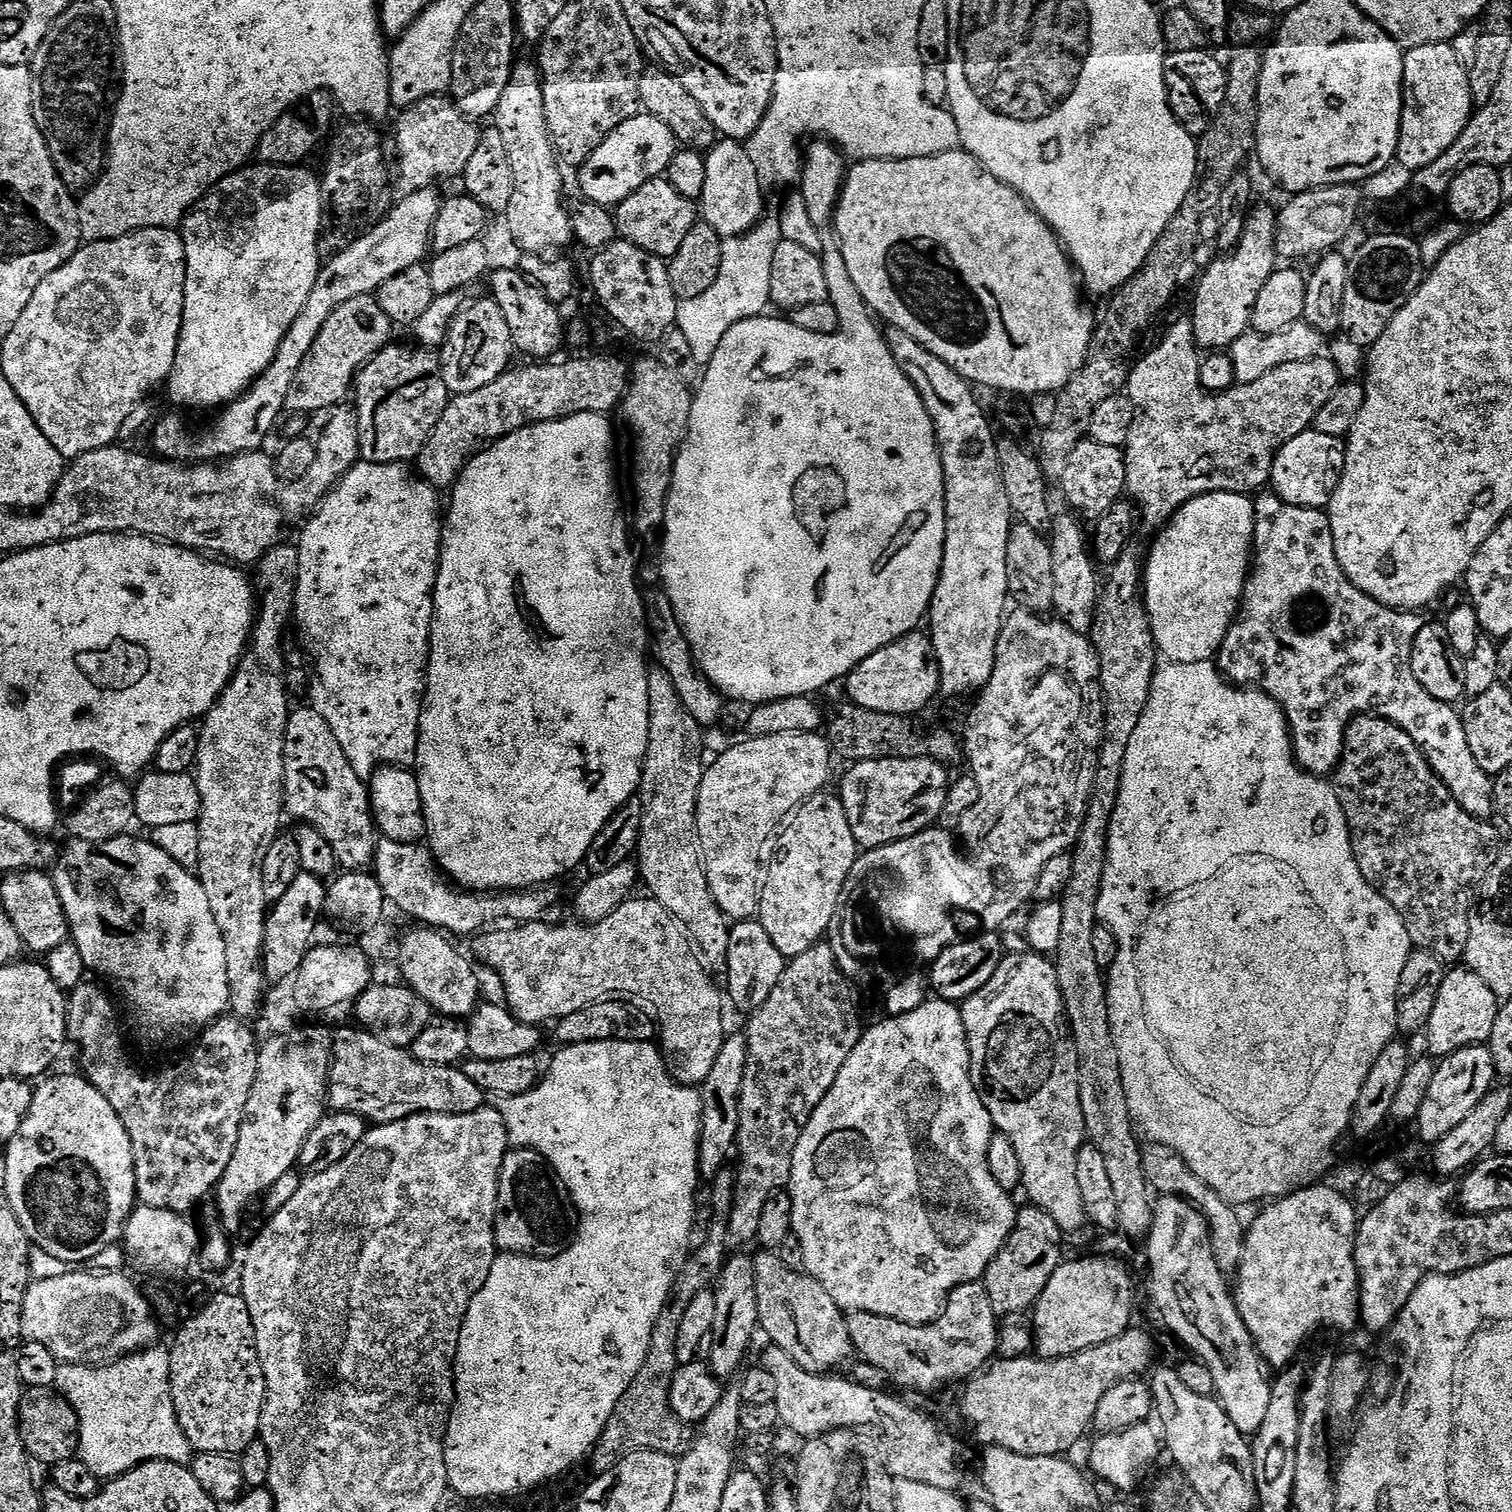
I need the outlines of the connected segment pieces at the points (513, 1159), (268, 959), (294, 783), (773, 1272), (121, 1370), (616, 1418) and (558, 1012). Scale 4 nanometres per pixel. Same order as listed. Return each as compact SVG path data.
M512 1148L504 1155L496 1207L496 1247L501 1253L541 1258L560 1256L576 1240L579 1223L580 1212L572 1201L572 1192L562 1182L550 1161L532 1148Z
M309 872L298 874L290 890L271 905L264 924L264 974L269 981L291 981L302 966L309 948L313 947L316 927L324 916L326 884L323 879Z
M342 754L342 766L340 770L284 770L284 807L289 817L293 816L296 822L311 824L313 828L317 828L326 838L326 842L330 842L330 846L334 846L334 854L336 855L336 863L344 870L364 870L369 867L376 859L376 845L378 843L378 829L376 821L372 818L372 802L368 798L368 785L365 777L354 774L354 766L350 766L350 758L346 758L346 754Z
M760 1250L757 1253L754 1256L754 1282L762 1332L772 1339L769 1341L775 1347L786 1350L786 1354L790 1354L790 1358L794 1358L794 1362L798 1362L798 1366L802 1366L802 1370L812 1376L823 1376L840 1370L854 1356L845 1313L836 1305L834 1298L822 1290L822 1282L803 1270L795 1272L787 1268L775 1251Z
M160 1347L145 1348L143 1352L135 1352L133 1356L124 1356L120 1360L114 1360L112 1363L103 1366L93 1366L83 1362L68 1362L72 1364L61 1363L57 1367L56 1383L54 1385L55 1391L59 1392L61 1396L65 1396L72 1403L80 1419L79 1459L84 1462L96 1477L115 1478L123 1476L125 1472L129 1472L132 1468L137 1468L139 1464L145 1464L151 1460L169 1460L175 1464L183 1464L185 1466L191 1465L194 1460L192 1443L186 1438L186 1434L180 1425L180 1420L176 1417L176 1407L174 1406L174 1398L172 1397L172 1354L167 1347L165 1349Z
M721 1170L718 1175L711 1177L710 1184L712 1193L708 1196L708 1205L705 1208L703 1205L699 1209L692 1230L688 1261L676 1275L676 1281L668 1295L668 1304L662 1306L662 1314L658 1314L658 1322L654 1322L654 1330L650 1334L650 1350L642 1362L642 1370L638 1370L626 1394L622 1394L614 1414L606 1417L606 1430L590 1453L593 1473L608 1472L614 1466L618 1466L618 1462L622 1462L631 1452L661 1452L679 1458L692 1446L693 1429L691 1432L676 1417L676 1412L672 1409L672 1379L678 1370L676 1361L678 1332L690 1302L702 1291L711 1289L724 1269L726 1253L730 1248L728 1223L736 1193L735 1171Z
M537 922L518 926L518 930L484 932L479 937L481 940L476 952L500 975L504 983L503 999L512 1015L524 1024L545 1026L562 1019L566 1014L574 1014L574 1010L582 1010L582 1006L588 1004L584 1001L584 980L580 980L580 972L584 972L580 964L584 964L584 960L576 956L576 952L580 952L580 936L584 936L584 932L576 932L576 922L566 922L561 928L547 928L544 922Z

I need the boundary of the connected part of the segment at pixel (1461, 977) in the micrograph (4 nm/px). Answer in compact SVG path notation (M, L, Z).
M1456 967L1460 968L1443 973L1426 1027L1428 1048L1433 1052L1431 1055L1436 1058L1449 1056L1475 1044L1487 1045L1492 1039L1496 1021L1498 997L1492 993L1490 986L1486 986L1486 982L1482 982L1482 978L1468 971L1467 967Z

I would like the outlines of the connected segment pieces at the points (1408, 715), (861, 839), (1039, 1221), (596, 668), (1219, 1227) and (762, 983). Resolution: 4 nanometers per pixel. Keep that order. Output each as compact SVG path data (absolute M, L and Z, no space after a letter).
M1275 494L1267 495L1257 495L1254 500L1256 505L1256 525L1252 535L1254 563L1248 573L1248 581L1244 584L1244 598L1240 601L1240 610L1237 612L1236 618L1233 620L1218 653L1218 667L1221 673L1231 683L1237 686L1251 686L1265 692L1267 696L1273 696L1280 703L1292 734L1294 759L1304 771L1310 772L1314 776L1324 778L1333 771L1334 765L1339 761L1341 753L1344 752L1342 733L1348 727L1348 724L1361 714L1368 714L1373 710L1378 710L1383 719L1391 720L1406 734L1410 734L1410 738L1414 738L1414 742L1419 746L1420 751L1424 753L1424 757L1427 758L1428 764L1435 770L1438 778L1447 788L1452 784L1452 780L1456 780L1456 784L1460 784L1460 780L1464 780L1464 784L1468 784L1468 788L1472 788L1472 792L1476 792L1476 796L1480 796L1480 792L1484 792L1484 796L1492 796L1493 777L1484 772L1482 766L1478 766L1478 762L1474 762L1474 754L1470 754L1470 742L1466 742L1466 730L1464 729L1461 713L1451 704L1442 702L1438 698L1430 698L1430 694L1426 694L1426 690L1422 690L1413 681L1412 638L1418 634L1418 630L1422 630L1422 626L1426 622L1425 617L1420 617L1423 615L1416 610L1387 608L1386 605L1379 604L1379 602L1367 596L1362 590L1358 590L1358 586L1354 586L1350 582L1350 578L1346 578L1334 550L1332 527L1328 521L1327 511L1318 508L1288 505Z
M891 756L885 760L861 760L853 763L849 768L852 769L845 774L844 781L841 782L840 789L838 789L838 795L842 806L846 810L846 818L850 822L850 830L854 830L854 838L861 849L882 847L884 844L892 844L896 841L910 838L912 835L917 835L924 829L933 827L943 812L944 803L948 796L950 777L948 778L948 772L944 769L947 767L941 761L933 760L927 756Z
M1021 1207L1017 1211L1016 1221L1007 1242L984 1272L982 1283L991 1308L998 1318L1024 1311L1027 1313L1035 1305L1037 1298L1041 1296L1041 1292L1045 1289L1051 1275L1054 1274L1054 1270L1062 1263L1060 1228L1041 1208L1027 1207Z
M575 412L572 416L563 416L561 420L543 420L541 424L530 424L517 432L510 432L501 440L489 443L476 453L450 489L452 505L447 505L442 520L442 543L440 546L440 569L436 575L436 592L432 595L432 637L428 643L428 670L426 673L426 691L422 696L420 709L420 737L416 743L416 762L414 771L418 790L422 794L424 807L424 827L426 844L433 858L440 865L441 872L453 884L473 893L485 892L522 892L529 888L551 885L559 876L572 872L583 865L591 844L603 827L621 807L639 793L640 779L644 773L644 755L650 734L650 698L648 697L649 661L644 661L644 651L650 648L650 632L646 627L646 609L642 591L636 585L636 560L628 549L628 532L623 520L626 512L620 509L620 492L616 489L616 468L612 465L612 424L607 415L598 412Z
M1148 1146L1143 1149L1143 1154L1144 1173L1149 1189L1153 1193L1160 1192L1156 1194L1161 1197L1179 1196L1181 1200L1187 1200L1195 1206L1208 1224L1208 1244L1212 1247L1212 1257L1218 1270L1225 1276L1235 1275L1244 1257L1246 1235L1245 1221L1240 1221L1240 1216L1236 1213L1239 1211L1233 1205L1227 1204L1210 1186L1206 1186L1206 1182L1202 1182L1202 1178L1198 1178L1198 1174L1194 1174L1194 1170L1190 1170L1190 1166L1186 1166L1186 1162L1182 1162L1182 1158L1169 1148Z
M759 919L738 920L731 925L732 933L730 934L730 950L728 951L728 971L726 979L728 979L728 992L726 988L726 996L738 1011L743 1014L751 1014L759 1010L762 1002L766 1002L766 998L770 998L774 986L778 986L778 978L782 978L782 970L786 963L786 957L778 950L778 946L774 946L774 942L770 942L770 934L766 934L766 930L760 925Z

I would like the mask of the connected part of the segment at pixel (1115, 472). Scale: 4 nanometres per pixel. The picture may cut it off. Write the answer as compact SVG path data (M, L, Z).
M1087 438L1082 439L1074 450L1070 452L1070 456L1060 468L1062 476L1062 490L1067 502L1073 507L1070 507L1079 517L1084 516L1088 522L1094 522L1101 517L1102 514L1116 504L1117 500L1123 495L1125 491L1125 460L1123 449L1119 446L1105 446L1101 443L1094 442Z

